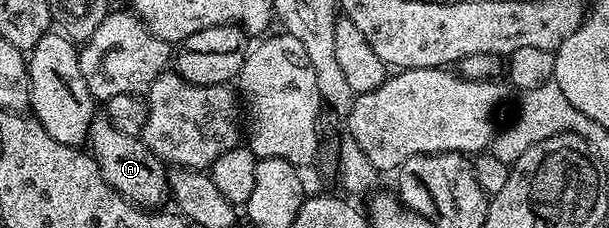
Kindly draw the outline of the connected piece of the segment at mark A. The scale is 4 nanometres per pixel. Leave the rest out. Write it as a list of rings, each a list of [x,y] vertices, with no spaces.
[[[95,114],[93,121],[90,122],[88,151],[94,156],[104,181],[108,181],[108,185],[116,189],[116,193],[123,195],[129,203],[143,209],[158,209],[165,204],[162,202],[167,202],[170,181],[162,160],[151,153],[148,145],[143,143],[139,136],[120,133],[120,129],[113,127],[105,114]]]

